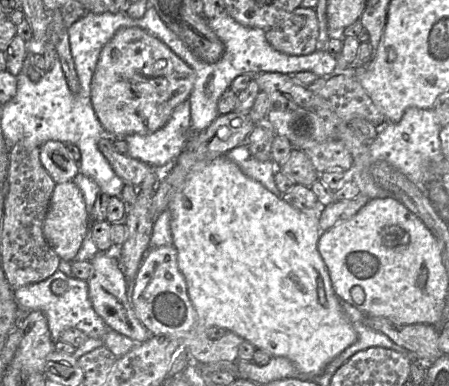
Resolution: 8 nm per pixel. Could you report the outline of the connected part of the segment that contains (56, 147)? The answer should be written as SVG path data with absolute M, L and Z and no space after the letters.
M46 141L40 146L40 162L56 184L72 181L79 173L79 164L74 161L66 145L60 141Z

